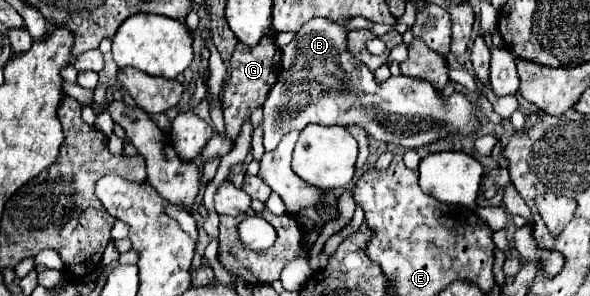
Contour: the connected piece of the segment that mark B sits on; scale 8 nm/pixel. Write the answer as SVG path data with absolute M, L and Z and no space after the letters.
M313 17L297 31L291 45L281 51L281 73L263 105L265 151L277 149L289 131L303 131L309 123L357 125L371 139L405 149L425 147L453 135L479 133L477 109L463 93L445 97L431 83L405 75L377 83L369 67L349 51L347 33L343 25L327 17Z

